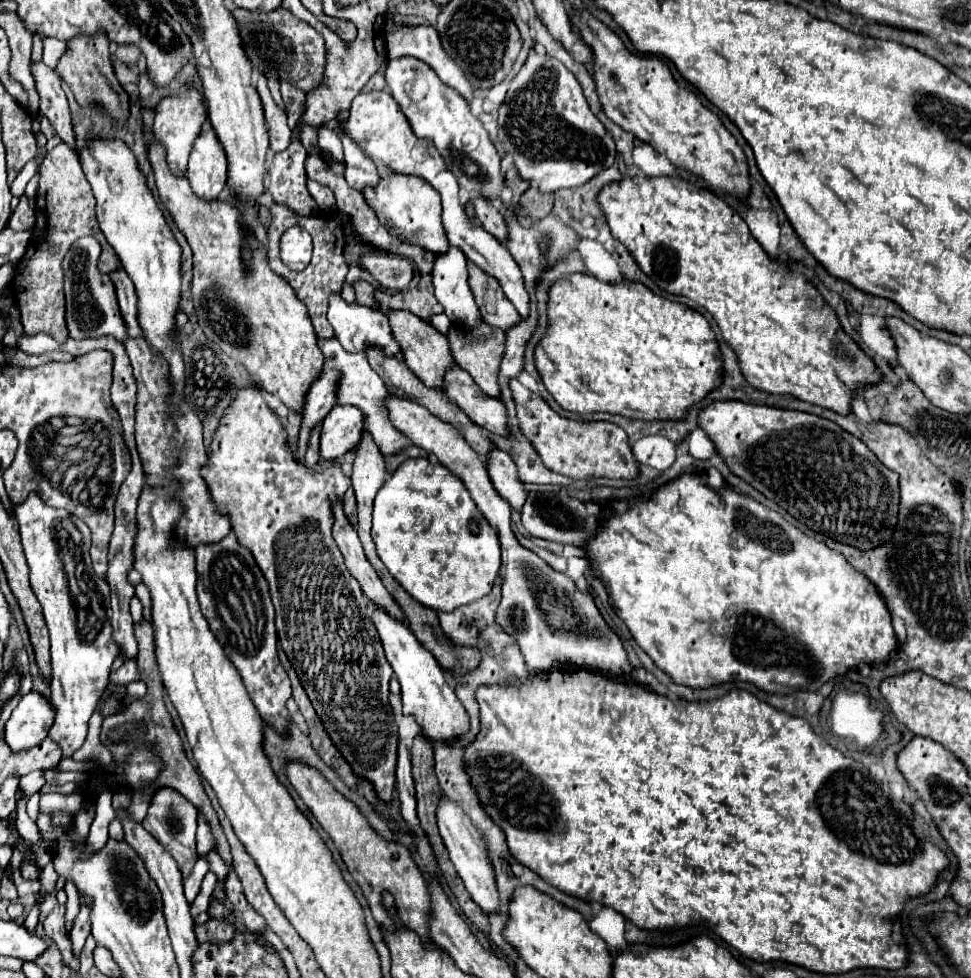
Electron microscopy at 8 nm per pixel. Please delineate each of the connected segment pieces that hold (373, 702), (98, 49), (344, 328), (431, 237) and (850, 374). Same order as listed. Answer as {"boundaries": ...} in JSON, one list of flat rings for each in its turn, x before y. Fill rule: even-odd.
{"boundaries":[[[244,385,230,399,210,443,202,477,208,483,218,513,228,515,238,543,252,553,268,581,276,609,280,645,298,673,298,679,312,701,316,715,322,719,328,737,348,761,352,771,366,779,382,801,390,803,396,789,398,759,398,725,388,701,392,667,386,661,378,631,368,617,368,601,364,599,358,581,348,573,342,553,332,539,332,503,342,499,344,491,350,487,350,477,346,477,340,467,316,471,302,465,288,449,288,435,276,413,266,405,258,385]],[[98,31,96,35,76,35,68,41,68,47,64,55,60,57,56,65,58,75,70,85,76,101,80,105,98,103,102,109,118,121,118,125,126,123,126,117,130,113,128,105,128,93,120,87,112,63,110,63,110,51,108,51,108,37,104,31]],[[332,295,330,309,328,309,328,321,334,327,336,339,348,353,360,353,360,351,366,351,368,347,380,347,386,357,398,357,398,359,402,357,400,345,392,335,388,317,378,309,370,309,364,305,348,305,340,295]],[[390,175,386,179,380,179,378,187,366,189,364,191,366,203,376,209,376,215,380,217,380,223,394,235,400,237,402,241,420,245,436,255,446,253,450,247,444,225,442,225,442,205,440,205,440,195,436,189,432,189,424,179,412,177,412,175]],[[638,177,638,179,624,179,624,181,618,181,616,185,606,185,602,191,600,191,600,207,606,215,606,223,612,231,612,235,628,247,628,251,634,255,636,263,640,265,640,269,652,277,652,281,662,289,662,291,668,291,672,295,684,295,692,301,696,301,698,305,702,305,712,317,714,321,718,323,724,339,730,343,730,347,734,349,738,361,740,361,740,369,746,377,746,381,750,385,754,385,756,389,760,391,766,391,766,393,772,393,772,395,792,395,800,401,808,401,812,405,818,405,818,407,824,407,824,409,830,409,838,415,850,415,850,403,852,399,856,397,856,391,860,387,872,387,876,383,880,383,882,379,882,371,876,367,876,363,872,361,872,357,868,357,858,345,856,341,844,333,834,309,822,299,822,295,818,293,818,289,802,275,802,273,788,273,786,269,782,269,778,265,776,259,768,257,768,253,760,247,760,243,752,237,748,225,744,223,744,219,726,203,726,201,720,201,720,197,716,197,714,193,710,191,704,191,704,189,698,189,696,185,692,185,690,181,682,179,682,177]]]}

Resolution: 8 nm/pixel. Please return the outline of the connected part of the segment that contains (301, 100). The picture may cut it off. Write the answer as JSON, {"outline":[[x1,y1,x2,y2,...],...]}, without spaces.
{"outline":[[280,81,280,91,282,91,282,99,286,107,288,120,290,120,290,123,294,123,292,127,296,127,296,123,298,123,304,109,306,93,296,89,288,81]]}

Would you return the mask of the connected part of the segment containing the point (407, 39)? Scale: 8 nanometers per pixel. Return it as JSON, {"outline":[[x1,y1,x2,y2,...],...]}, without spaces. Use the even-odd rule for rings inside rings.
{"outline":[[394,25,392,33,388,35,388,57,396,59,396,57,404,57,404,55,416,57,416,59,428,63,448,87,452,87,468,103,472,103,472,99,474,99,472,85,464,77,460,65,456,65,456,61,452,61,452,57,448,53,444,53,440,37,434,27,426,27,426,25,396,27]]}

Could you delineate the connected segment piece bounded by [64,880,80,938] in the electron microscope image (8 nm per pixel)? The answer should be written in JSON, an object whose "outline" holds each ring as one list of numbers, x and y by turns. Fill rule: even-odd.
{"outline":[[72,880,66,881,64,890,67,894,66,912,65,912,65,927,68,938,70,938,70,929,72,921,78,915,80,910,79,897,77,888]]}

